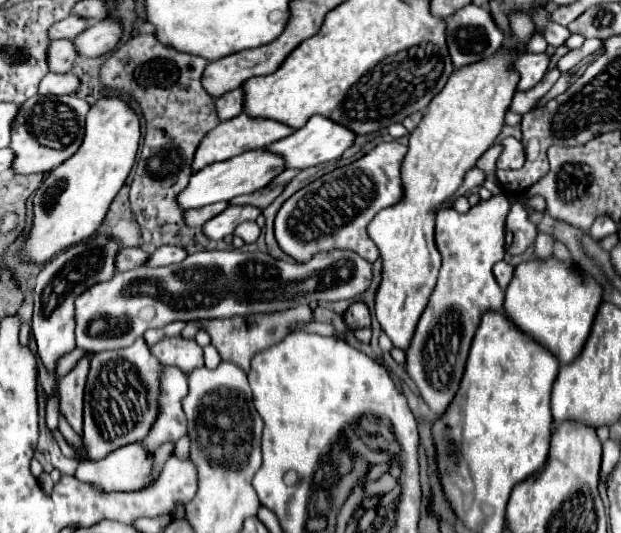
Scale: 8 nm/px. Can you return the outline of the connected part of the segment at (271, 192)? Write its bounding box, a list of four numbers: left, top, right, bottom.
[230,183,286,207]

